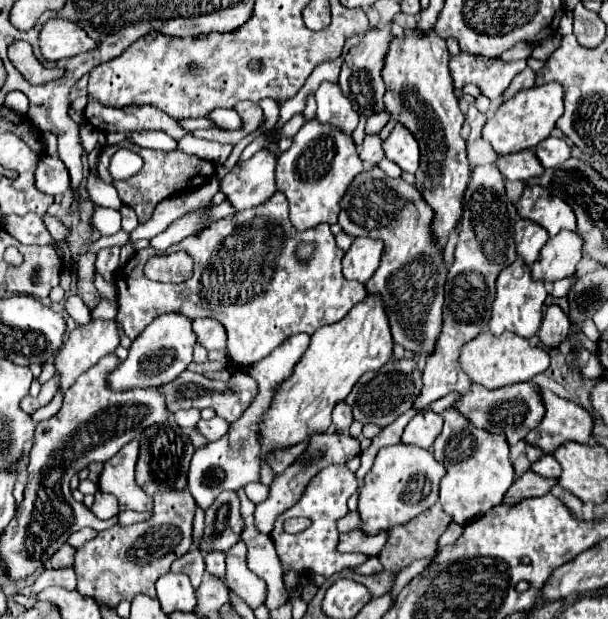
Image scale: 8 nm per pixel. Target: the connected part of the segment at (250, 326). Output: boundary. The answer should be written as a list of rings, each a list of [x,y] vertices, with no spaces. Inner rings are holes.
[[[278,191],[268,199],[268,203],[262,203],[246,211],[238,211],[232,217],[212,223],[202,233],[182,239],[182,243],[176,243],[174,247],[170,247],[168,253],[174,253],[174,251],[186,251],[194,259],[194,275],[186,283],[166,285],[144,277],[142,273],[144,263],[157,254],[157,251],[150,246],[138,251],[126,265],[122,265],[116,271],[116,289],[118,289],[116,321],[122,325],[124,333],[130,339],[136,339],[142,333],[142,329],[162,313],[182,313],[190,319],[214,317],[226,327],[230,359],[236,361],[240,367],[250,367],[252,363],[270,355],[288,337],[296,333],[312,335],[318,327],[340,321],[356,303],[360,303],[366,297],[364,285],[360,285],[358,281],[348,281],[342,275],[344,251],[336,245],[330,225],[322,223],[304,233],[296,231],[288,219],[286,197]],[[306,243],[314,245],[316,251],[312,253],[308,263],[300,263],[296,251],[300,245],[306,245]]]

